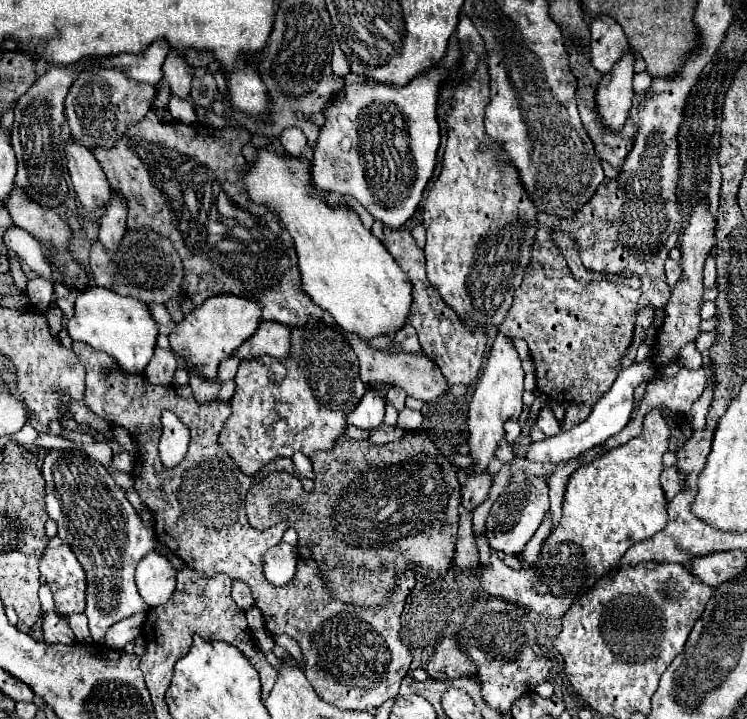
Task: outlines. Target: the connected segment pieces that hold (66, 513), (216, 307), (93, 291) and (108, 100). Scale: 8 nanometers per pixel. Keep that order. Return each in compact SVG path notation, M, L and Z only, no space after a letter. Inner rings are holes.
M48 451L42 463L42 475L46 479L46 511L58 525L58 537L74 549L74 555L86 571L84 613L90 619L92 639L102 643L112 621L148 611L148 605L136 589L134 573L138 561L156 549L158 541L154 531L142 525L136 509L106 467L82 451Z
M232 293L210 297L174 327L174 331L168 337L170 347L182 353L184 357L188 357L194 371L198 371L208 379L214 379L218 371L218 363L230 357L246 339L250 339L256 333L262 321L260 311L262 305L258 305L256 301L234 297Z
M88 285L80 289L76 297L74 315L68 321L68 333L74 341L84 341L94 349L106 351L110 357L114 357L124 375L140 375L146 371L146 365L152 359L158 327L146 303L122 297L106 287Z
M98 67L80 73L66 97L66 119L72 139L76 143L84 143L90 151L96 147L114 147L126 133L128 125L144 119L144 115L150 111L150 105L154 103L154 97L154 85L136 83L114 69Z

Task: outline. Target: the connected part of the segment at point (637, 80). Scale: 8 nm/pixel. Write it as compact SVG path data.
M636 73L634 75L634 91L636 93L644 93L646 89L650 89L650 83L652 83L652 77L648 73Z

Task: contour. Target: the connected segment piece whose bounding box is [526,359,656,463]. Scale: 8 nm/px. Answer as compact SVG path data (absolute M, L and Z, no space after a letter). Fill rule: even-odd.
M644 361L640 365L632 365L632 367L626 367L618 373L614 385L610 387L608 393L604 393L596 407L592 409L590 417L578 425L574 425L570 431L562 431L554 437L548 437L548 439L542 439L538 443L530 443L528 449L526 449L526 457L532 459L532 461L552 461L552 463L566 463L574 457L578 457L580 453L604 443L608 437L620 433L624 429L624 425L628 423L630 419L630 413L632 413L632 405L634 405L634 389L644 381L644 379L654 379L656 371L654 371L654 365L652 361Z

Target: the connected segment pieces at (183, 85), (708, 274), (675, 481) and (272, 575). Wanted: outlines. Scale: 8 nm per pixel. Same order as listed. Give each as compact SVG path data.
M170 51L164 65L162 65L164 81L168 83L170 95L178 99L190 99L190 87L192 87L192 71L186 65L184 57Z
M708 257L704 265L704 287L712 289L714 283L716 283L716 263L714 263L714 257Z
M676 467L664 469L662 475L660 475L660 483L662 483L662 489L664 489L666 499L672 501L674 495L680 493L680 473L676 471Z
M278 543L264 555L264 575L272 585L286 585L296 573L296 547Z

